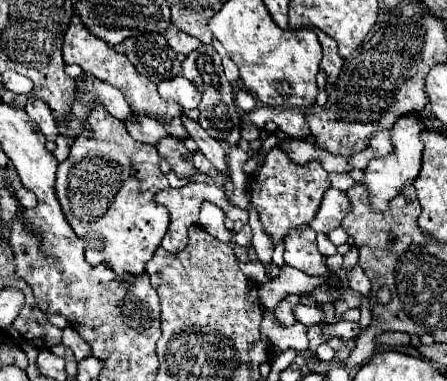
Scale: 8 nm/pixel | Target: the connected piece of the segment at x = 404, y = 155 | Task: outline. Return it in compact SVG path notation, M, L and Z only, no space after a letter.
M409 112L403 118L397 120L397 124L391 128L391 144L393 150L387 158L373 158L369 166L365 168L365 186L371 194L371 202L375 210L385 210L389 200L399 194L401 186L405 182L413 182L421 170L421 152L423 152L423 142L419 140L419 132L425 130L425 126L419 120L417 112Z

